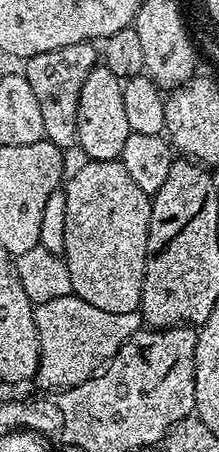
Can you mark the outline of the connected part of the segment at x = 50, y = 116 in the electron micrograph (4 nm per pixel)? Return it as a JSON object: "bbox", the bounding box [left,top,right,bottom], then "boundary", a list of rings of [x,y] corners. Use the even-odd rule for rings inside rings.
{"bbox":[22,42,98,150],"boundary":[[[78,42],[58,50],[46,50],[23,61],[22,74],[26,82],[30,82],[30,90],[34,90],[34,99],[42,114],[44,139],[62,150],[77,147],[78,94],[82,94],[82,82],[86,82],[86,74],[90,74],[97,63],[98,48],[92,42]]]}

